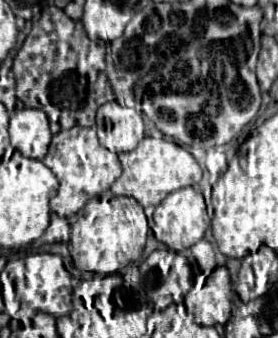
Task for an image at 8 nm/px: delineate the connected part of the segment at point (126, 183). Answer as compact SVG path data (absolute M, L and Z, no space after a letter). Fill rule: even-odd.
M145 137L133 151L119 153L119 161L123 165L123 173L111 185L111 191L113 191L113 195L133 197L141 207L159 205L159 201L163 201L169 193L173 193L181 187L199 183L201 173L203 173L199 163L187 149L183 149L181 145L167 141L167 139Z

